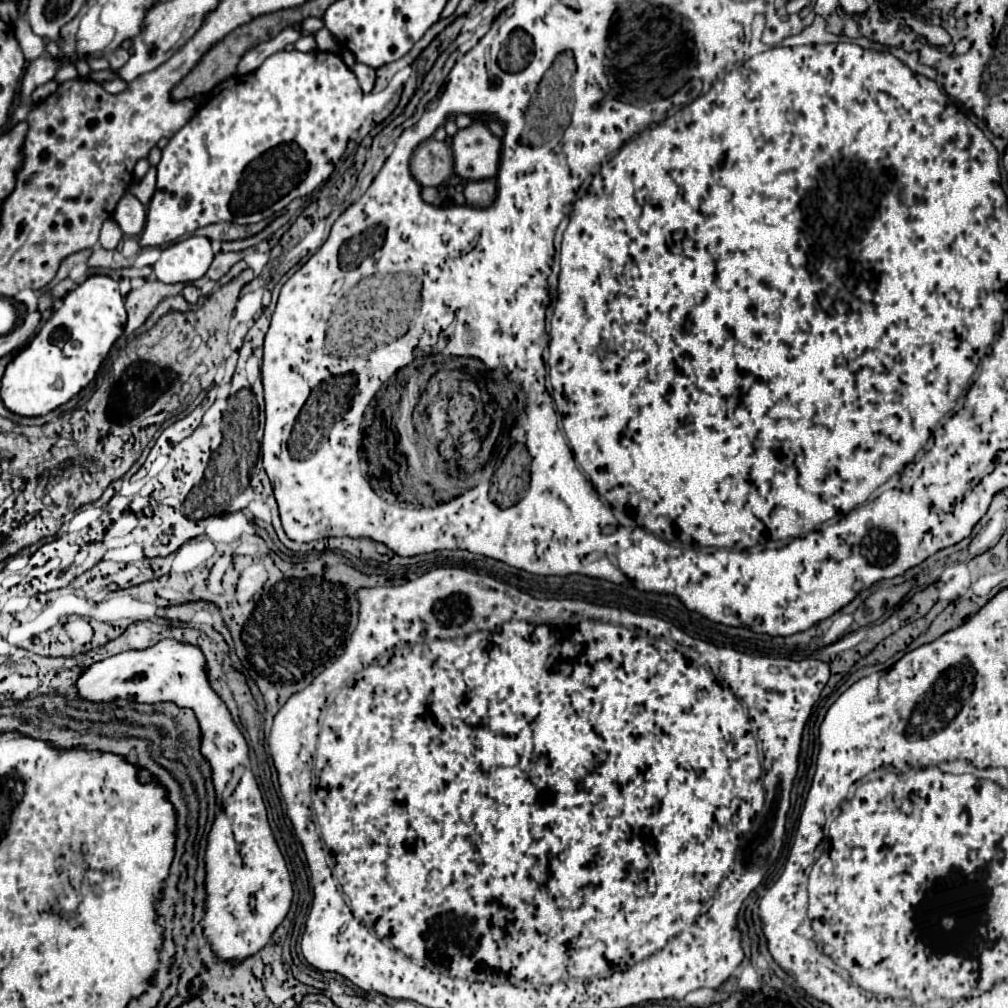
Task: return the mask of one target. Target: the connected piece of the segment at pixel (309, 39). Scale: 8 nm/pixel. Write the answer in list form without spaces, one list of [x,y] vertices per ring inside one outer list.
[[[312,34],[300,37],[294,43],[294,48],[301,52],[311,52],[317,50],[317,44]]]

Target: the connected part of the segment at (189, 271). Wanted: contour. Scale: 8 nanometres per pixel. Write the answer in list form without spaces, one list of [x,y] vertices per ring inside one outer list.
[[[190,236],[164,248],[152,268],[156,278],[166,284],[194,282],[206,274],[212,258],[210,240],[204,236]]]

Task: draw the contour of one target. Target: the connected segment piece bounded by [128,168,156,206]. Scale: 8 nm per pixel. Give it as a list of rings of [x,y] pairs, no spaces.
[[[150,168],[148,174],[138,184],[132,184],[128,192],[132,192],[144,206],[148,206],[154,190],[156,190],[156,168]]]

